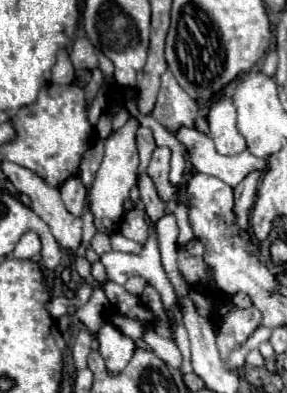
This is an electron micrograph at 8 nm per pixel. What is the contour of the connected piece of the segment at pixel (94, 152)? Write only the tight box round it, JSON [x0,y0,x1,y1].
[79,141,105,189]

